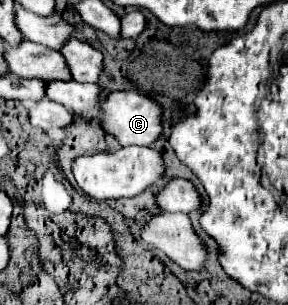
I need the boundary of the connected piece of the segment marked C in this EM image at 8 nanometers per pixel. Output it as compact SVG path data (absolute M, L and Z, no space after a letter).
M115 91L111 93L103 105L103 115L101 115L101 127L115 135L121 145L143 145L149 147L153 145L161 133L163 133L163 105L159 105L155 99L137 93L137 91Z

